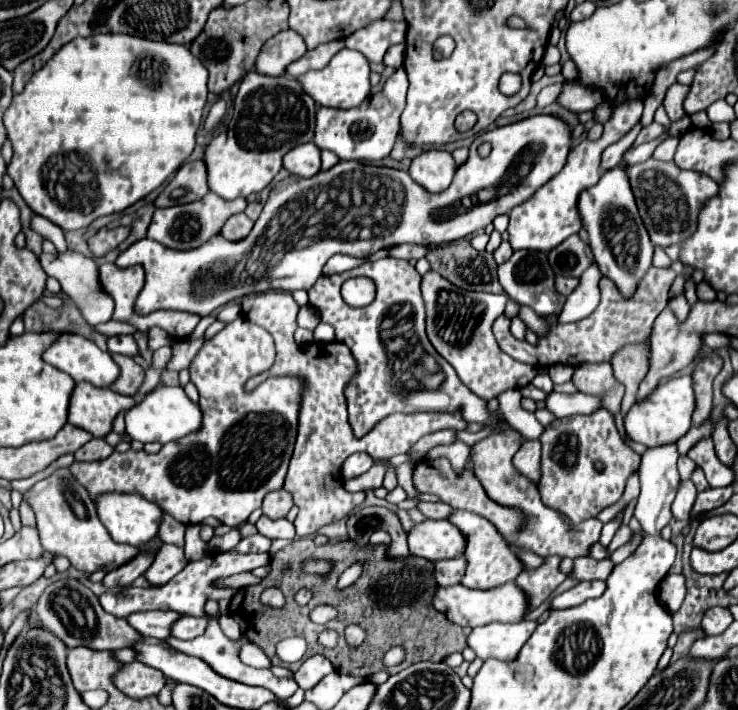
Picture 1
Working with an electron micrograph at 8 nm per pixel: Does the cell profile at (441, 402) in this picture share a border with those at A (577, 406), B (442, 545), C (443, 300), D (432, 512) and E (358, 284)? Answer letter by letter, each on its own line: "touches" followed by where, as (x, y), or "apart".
A: apart
B: apart
C: touches (437, 350)
D: apart
E: touches (358, 276)

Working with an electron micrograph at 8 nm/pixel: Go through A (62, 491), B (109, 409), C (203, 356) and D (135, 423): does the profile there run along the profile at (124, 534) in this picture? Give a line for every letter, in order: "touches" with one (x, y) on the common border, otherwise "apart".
A: touches (109, 534)
B: apart
C: touches (136, 494)
D: apart

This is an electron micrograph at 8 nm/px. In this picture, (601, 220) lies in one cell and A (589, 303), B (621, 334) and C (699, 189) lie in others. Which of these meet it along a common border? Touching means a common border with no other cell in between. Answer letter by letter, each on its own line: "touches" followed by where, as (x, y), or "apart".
A: touches (598, 268)
B: touches (620, 289)
C: touches (637, 207)

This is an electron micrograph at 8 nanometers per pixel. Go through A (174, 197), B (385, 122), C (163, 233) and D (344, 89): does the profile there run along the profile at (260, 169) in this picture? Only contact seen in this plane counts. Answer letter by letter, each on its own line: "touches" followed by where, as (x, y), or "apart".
A: touches (207, 174)
B: touches (315, 122)
C: touches (227, 199)
D: touches (306, 91)

